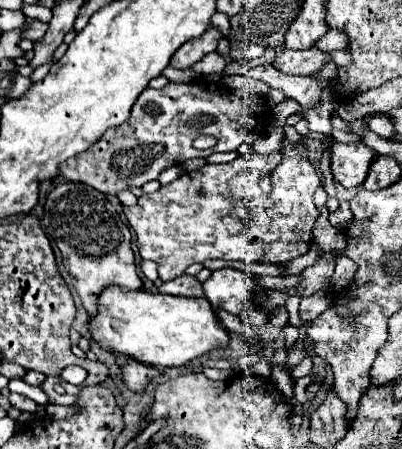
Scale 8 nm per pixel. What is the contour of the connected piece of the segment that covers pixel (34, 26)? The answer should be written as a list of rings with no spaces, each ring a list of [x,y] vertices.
[[[28,17],[25,20],[25,26],[24,33],[20,35],[20,39],[28,39],[28,41],[32,41],[32,43],[40,41],[40,39],[44,37],[44,33],[48,31],[48,24]]]

